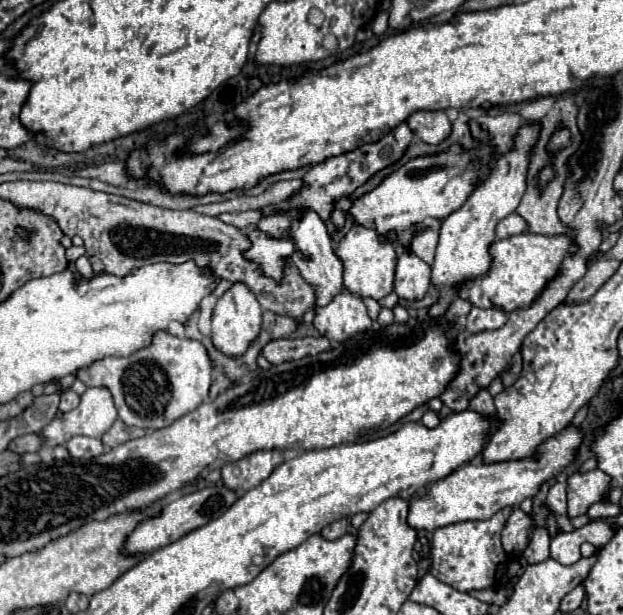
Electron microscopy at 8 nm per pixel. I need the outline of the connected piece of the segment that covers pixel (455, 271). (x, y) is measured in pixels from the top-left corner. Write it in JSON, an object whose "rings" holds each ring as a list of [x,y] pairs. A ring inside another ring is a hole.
{"rings":[[[539,122],[523,124],[513,138],[513,150],[509,150],[507,154],[501,154],[497,158],[495,166],[491,168],[489,176],[475,186],[475,190],[467,198],[467,202],[441,222],[439,246],[437,246],[435,264],[433,264],[433,272],[431,272],[431,280],[439,292],[439,302],[429,308],[429,314],[433,318],[439,318],[445,314],[447,304],[457,294],[457,284],[461,284],[469,278],[479,278],[489,270],[489,266],[491,266],[489,244],[495,240],[495,226],[501,218],[515,212],[515,208],[521,202],[521,196],[525,194],[531,152],[539,140],[539,132],[541,132]]]}

